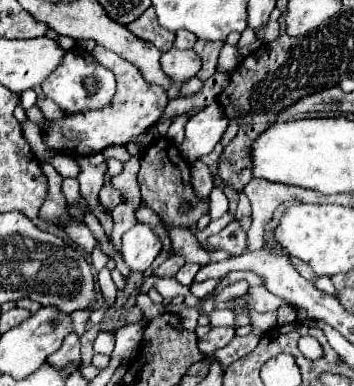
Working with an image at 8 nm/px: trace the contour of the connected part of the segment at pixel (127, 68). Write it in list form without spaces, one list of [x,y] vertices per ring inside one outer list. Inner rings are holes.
[[[78,41],[78,47],[88,51],[94,59],[98,59],[100,65],[110,69],[116,77],[116,95],[112,97],[110,105],[96,111],[82,111],[74,115],[64,115],[58,121],[48,121],[48,127],[42,131],[42,139],[50,151],[70,155],[70,157],[88,157],[94,153],[104,151],[110,145],[126,145],[138,135],[146,133],[152,125],[158,123],[158,119],[164,113],[164,107],[168,103],[166,89],[158,87],[154,83],[146,83],[140,75],[138,67],[134,67],[130,61],[118,57],[116,53],[100,47],[96,41]]]

